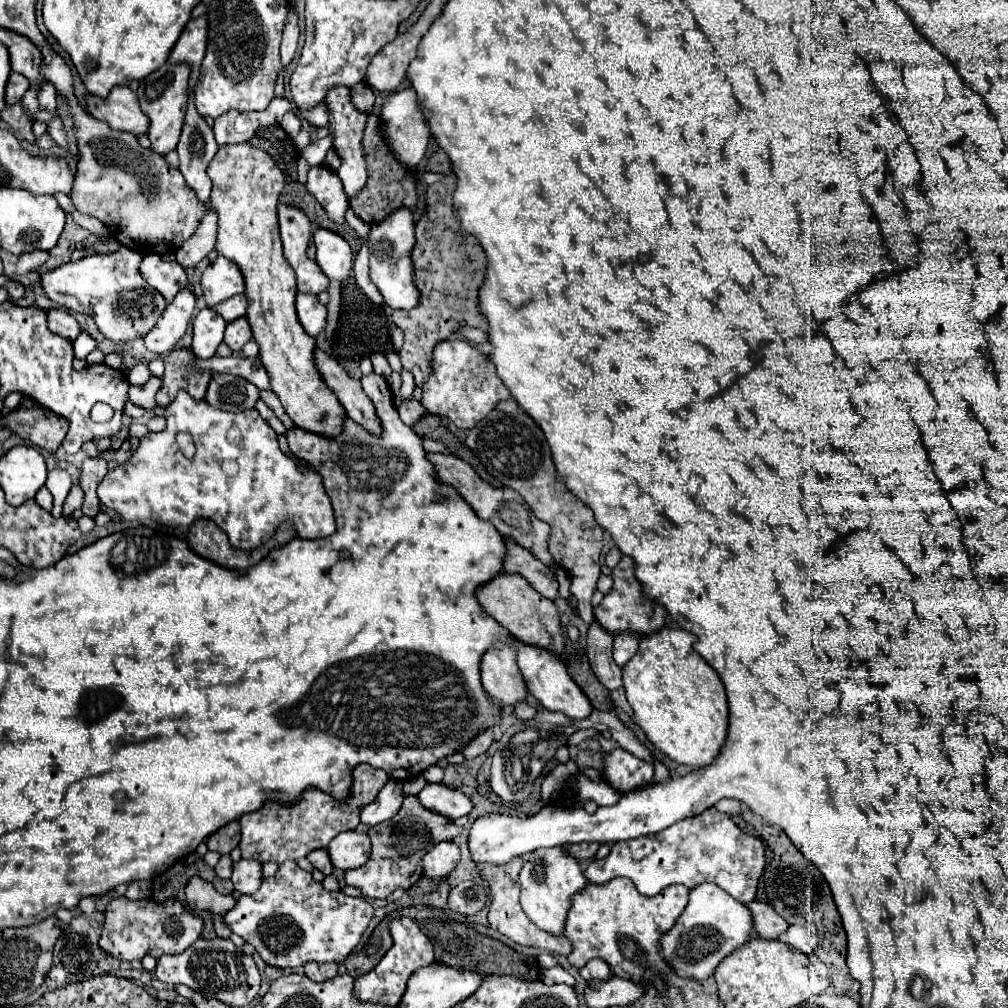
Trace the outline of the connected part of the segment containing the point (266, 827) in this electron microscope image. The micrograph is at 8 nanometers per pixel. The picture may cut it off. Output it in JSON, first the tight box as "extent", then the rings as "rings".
{"extent":[239,765,389,865],"rings":[[[357,765],[353,771],[353,787],[347,803],[339,803],[331,795],[323,795],[317,789],[307,789],[297,805],[283,807],[279,803],[265,803],[263,809],[243,815],[239,819],[239,849],[243,853],[243,859],[255,859],[261,863],[275,861],[281,865],[287,859],[297,861],[301,857],[307,857],[307,853],[315,849],[325,849],[335,835],[351,831],[359,825],[359,809],[377,797],[379,789],[387,783],[387,779],[389,777],[385,775],[385,771],[377,773],[371,765]]]}

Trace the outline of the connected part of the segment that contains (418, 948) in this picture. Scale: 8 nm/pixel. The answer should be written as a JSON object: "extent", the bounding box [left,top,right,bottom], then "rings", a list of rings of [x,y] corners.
{"extent":[355,917,435,1007],"rings":[[[399,917],[399,919],[393,919],[389,923],[389,927],[395,927],[393,947],[387,951],[387,955],[379,961],[379,965],[373,971],[355,979],[355,997],[363,999],[363,1001],[369,1001],[369,1003],[381,1003],[381,1005],[395,1007],[399,1003],[399,999],[403,997],[403,993],[405,993],[407,979],[417,969],[421,969],[425,965],[431,965],[435,959],[433,959],[433,945],[425,937],[425,933],[419,929],[415,919]]]}

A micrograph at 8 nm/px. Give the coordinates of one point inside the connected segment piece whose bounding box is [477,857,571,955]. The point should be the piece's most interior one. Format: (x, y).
(505, 914)

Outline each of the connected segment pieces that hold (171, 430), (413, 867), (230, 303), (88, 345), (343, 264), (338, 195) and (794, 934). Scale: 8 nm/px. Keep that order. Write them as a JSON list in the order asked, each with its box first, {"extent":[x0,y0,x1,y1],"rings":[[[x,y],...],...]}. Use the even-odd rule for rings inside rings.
[{"extent":[97,395,335,549],"rings":[[[177,395],[173,403],[165,409],[167,427],[159,433],[147,433],[141,437],[139,447],[133,451],[131,459],[109,471],[101,481],[97,495],[101,505],[117,511],[125,521],[137,521],[145,527],[169,533],[173,537],[187,537],[193,519],[213,519],[227,535],[231,545],[237,549],[255,549],[269,541],[279,523],[291,521],[297,527],[297,535],[305,539],[327,537],[335,533],[335,517],[331,501],[323,489],[321,475],[303,461],[303,469],[297,459],[285,455],[279,449],[277,433],[263,421],[257,409],[247,409],[241,413],[227,413],[209,407],[203,401],[191,399],[191,395]],[[177,433],[189,433],[195,443],[195,455],[187,459],[179,445]]]},{"extent":[345,795,455,899],"rings":[[[405,795],[403,807],[393,817],[393,821],[385,821],[385,823],[379,823],[377,827],[369,829],[367,835],[373,843],[371,857],[365,863],[365,867],[345,871],[347,885],[359,887],[361,893],[371,899],[387,899],[395,889],[409,889],[411,885],[415,885],[421,879],[419,865],[421,865],[421,857],[425,855],[425,851],[429,851],[433,845],[443,841],[443,837],[451,839],[449,827],[455,827],[453,821],[449,821],[445,817],[439,817],[439,823],[433,823],[431,821],[433,815],[435,813],[429,813],[415,795]]]},{"extent":[213,295,247,321],"rings":[[[233,295],[231,299],[225,299],[225,301],[221,301],[219,305],[215,305],[213,311],[219,313],[225,321],[233,321],[233,319],[245,317],[247,299],[245,299],[245,295]]]},{"extent":[73,331,97,359],"rings":[[[85,331],[79,335],[77,341],[73,341],[75,357],[83,357],[83,359],[85,359],[93,349],[97,349],[97,341],[95,341],[91,335],[87,335]]]},{"extent":[313,229,353,279],"rings":[[[317,229],[313,233],[313,243],[317,247],[319,269],[329,279],[347,279],[353,269],[353,251],[349,243],[329,229]]]},{"extent":[305,167,349,223],"rings":[[[311,167],[305,184],[307,191],[323,205],[327,217],[335,223],[345,223],[345,211],[349,209],[349,199],[343,191],[341,179],[327,167]]]},{"extent":[781,925,817,955],"rings":[[[791,925],[785,935],[781,935],[781,941],[803,951],[805,955],[813,955],[817,947],[817,931],[813,927],[803,927],[803,925]]]}]

